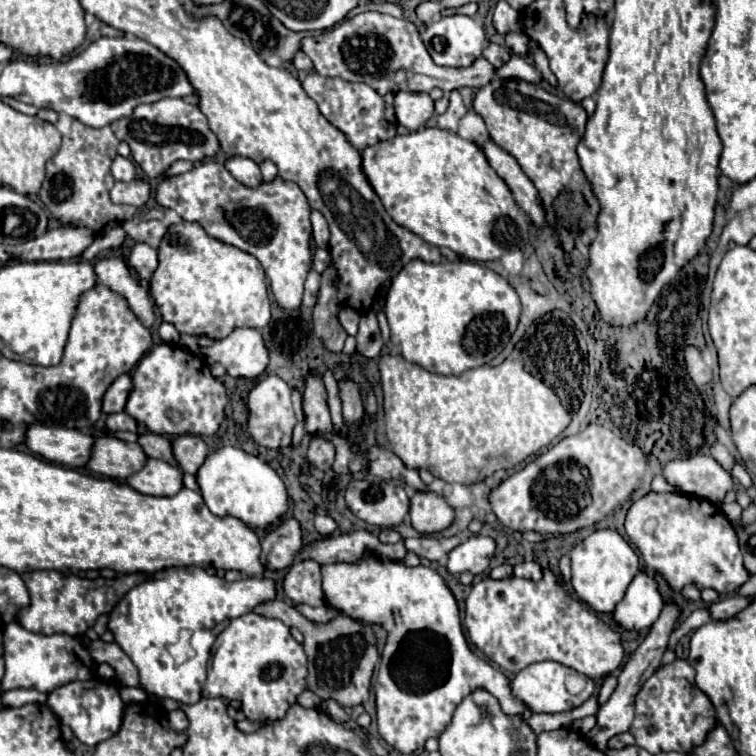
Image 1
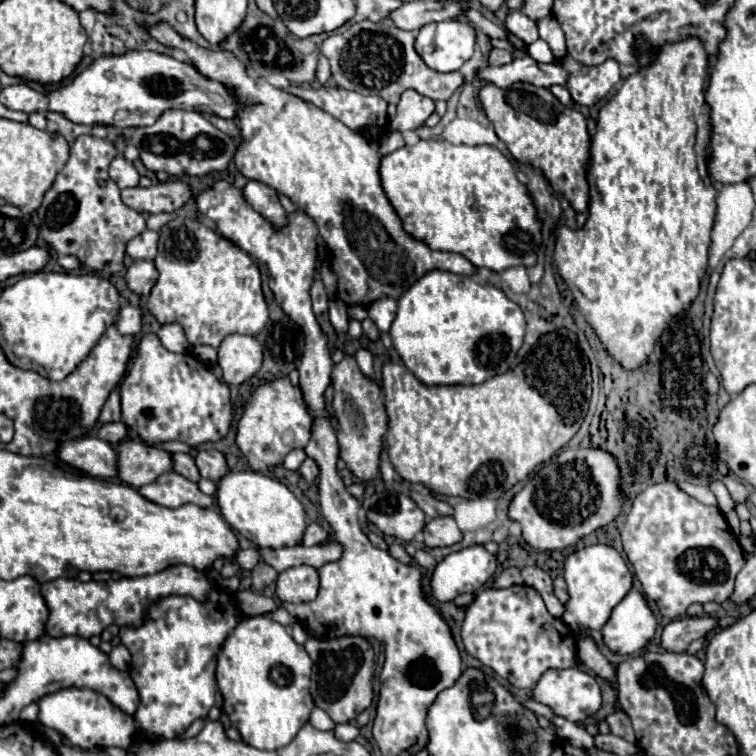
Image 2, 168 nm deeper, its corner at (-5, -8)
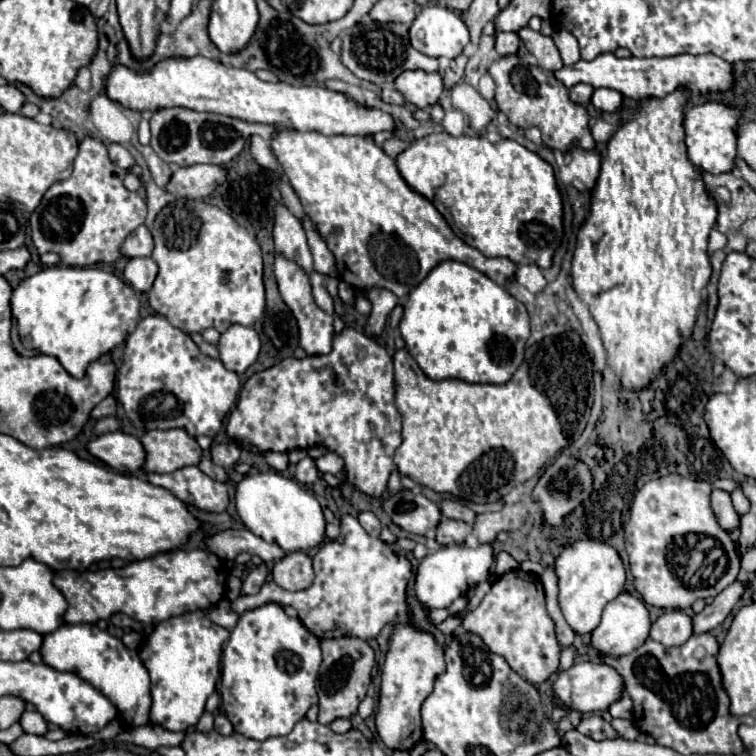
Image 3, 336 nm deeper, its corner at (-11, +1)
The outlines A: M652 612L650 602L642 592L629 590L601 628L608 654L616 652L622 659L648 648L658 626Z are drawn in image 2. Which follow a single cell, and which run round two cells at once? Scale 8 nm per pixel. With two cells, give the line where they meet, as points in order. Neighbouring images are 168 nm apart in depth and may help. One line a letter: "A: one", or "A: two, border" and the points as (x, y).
A: one

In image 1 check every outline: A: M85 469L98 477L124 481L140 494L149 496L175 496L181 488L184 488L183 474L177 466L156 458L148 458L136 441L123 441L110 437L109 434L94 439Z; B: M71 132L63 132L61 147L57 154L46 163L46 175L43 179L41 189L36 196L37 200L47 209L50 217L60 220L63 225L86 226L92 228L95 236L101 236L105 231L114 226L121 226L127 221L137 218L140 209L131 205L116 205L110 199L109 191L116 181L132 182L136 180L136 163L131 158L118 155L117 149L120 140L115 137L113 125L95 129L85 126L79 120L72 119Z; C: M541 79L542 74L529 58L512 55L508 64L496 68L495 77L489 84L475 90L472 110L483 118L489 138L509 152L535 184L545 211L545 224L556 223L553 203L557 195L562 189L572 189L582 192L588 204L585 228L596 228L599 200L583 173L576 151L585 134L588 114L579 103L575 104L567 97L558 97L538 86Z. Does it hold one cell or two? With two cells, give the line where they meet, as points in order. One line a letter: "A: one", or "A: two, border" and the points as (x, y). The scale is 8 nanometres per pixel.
A: two, border (148, 458), (137, 471), (125, 481)
B: two, border (118, 155), (112, 160), (110, 166), (111, 174), (116, 180)
C: two, border (495, 77), (516, 77), (536, 83)

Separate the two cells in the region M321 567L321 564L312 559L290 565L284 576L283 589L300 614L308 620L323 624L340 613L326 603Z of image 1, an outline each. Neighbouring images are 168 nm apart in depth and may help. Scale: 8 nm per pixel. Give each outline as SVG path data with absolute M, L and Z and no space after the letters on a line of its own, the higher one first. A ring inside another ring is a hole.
M312 559L296 562L288 567L283 589L294 605L319 607L326 603L321 567L321 564Z
M327 603L319 607L299 604L296 605L296 608L300 614L303 614L308 620L321 624L327 623L340 615L339 610L332 608L332 606L329 606Z

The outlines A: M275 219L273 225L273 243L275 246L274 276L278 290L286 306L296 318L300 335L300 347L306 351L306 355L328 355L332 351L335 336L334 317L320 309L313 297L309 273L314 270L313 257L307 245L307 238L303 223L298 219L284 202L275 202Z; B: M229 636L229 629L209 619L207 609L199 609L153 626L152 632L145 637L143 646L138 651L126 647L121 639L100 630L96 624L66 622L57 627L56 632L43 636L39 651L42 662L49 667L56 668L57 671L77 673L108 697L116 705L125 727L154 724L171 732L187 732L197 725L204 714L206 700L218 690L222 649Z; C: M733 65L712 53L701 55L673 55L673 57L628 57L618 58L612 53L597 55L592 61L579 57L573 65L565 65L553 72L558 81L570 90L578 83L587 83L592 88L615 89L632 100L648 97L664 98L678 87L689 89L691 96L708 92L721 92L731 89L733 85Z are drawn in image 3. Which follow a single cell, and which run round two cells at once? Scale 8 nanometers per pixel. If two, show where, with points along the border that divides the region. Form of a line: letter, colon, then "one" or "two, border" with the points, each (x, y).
A: two, border (276, 253), (293, 259), (308, 274)
B: two, border (138, 651), (139, 659), (147, 670), (149, 679), (151, 698), (148, 711), (149, 723)
C: one

